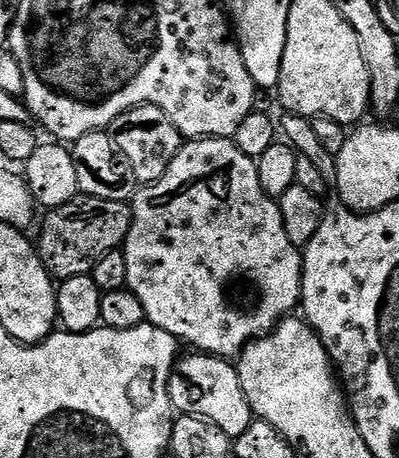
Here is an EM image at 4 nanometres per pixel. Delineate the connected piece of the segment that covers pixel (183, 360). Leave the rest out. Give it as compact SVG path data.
M196 352L195 357L180 356L167 384L172 410L184 417L196 417L213 423L232 439L245 435L251 425L253 414L249 399L241 387L239 370L230 360Z

